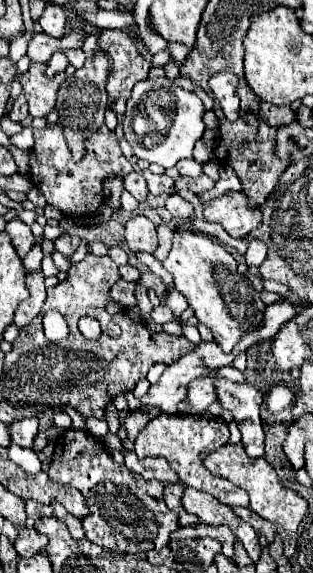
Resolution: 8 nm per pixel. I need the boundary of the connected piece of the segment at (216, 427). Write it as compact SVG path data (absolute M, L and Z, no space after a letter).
M160 416L150 420L142 432L138 434L134 446L136 446L136 456L138 458L146 458L146 456L164 456L168 460L168 464L172 466L172 470L180 476L180 480L190 486L190 488L198 488L202 492L212 494L214 498L222 500L228 506L248 506L248 494L234 486L232 482L212 476L202 460L206 454L218 450L220 446L224 446L228 442L228 426L222 420L206 420L206 418L198 418L198 416Z

